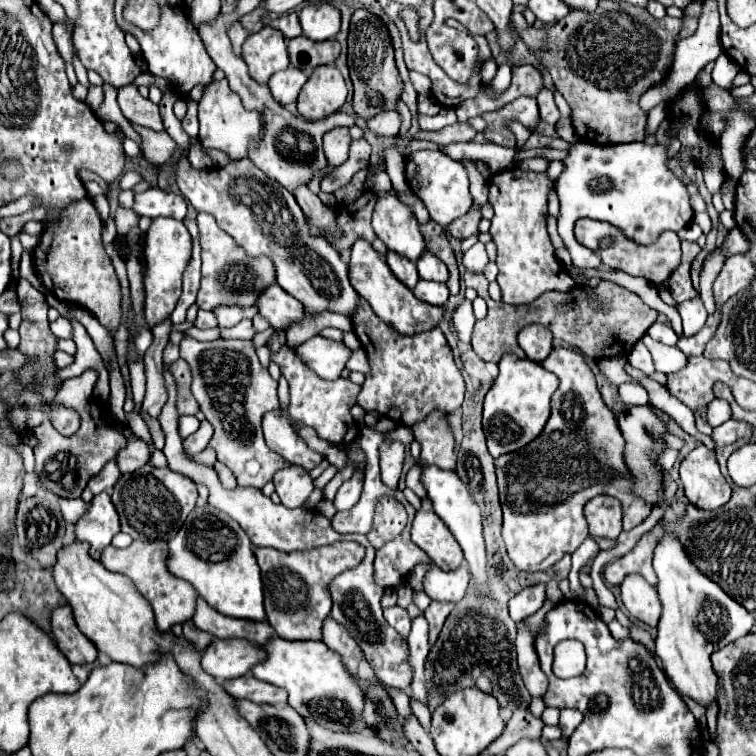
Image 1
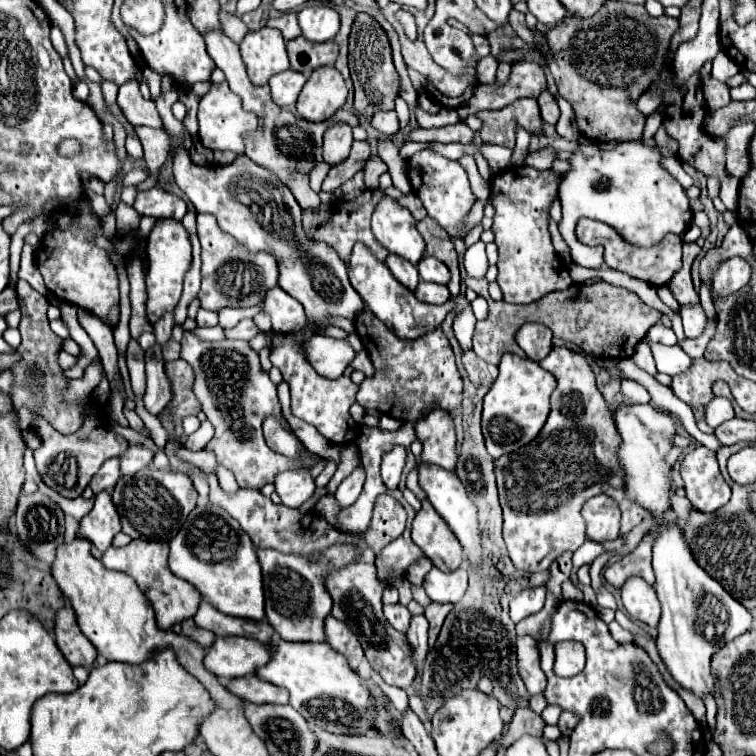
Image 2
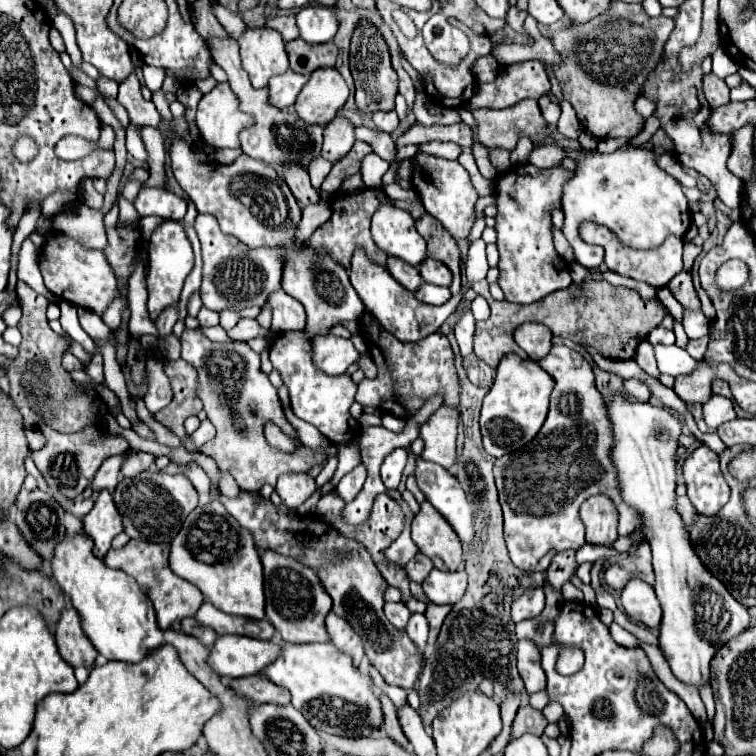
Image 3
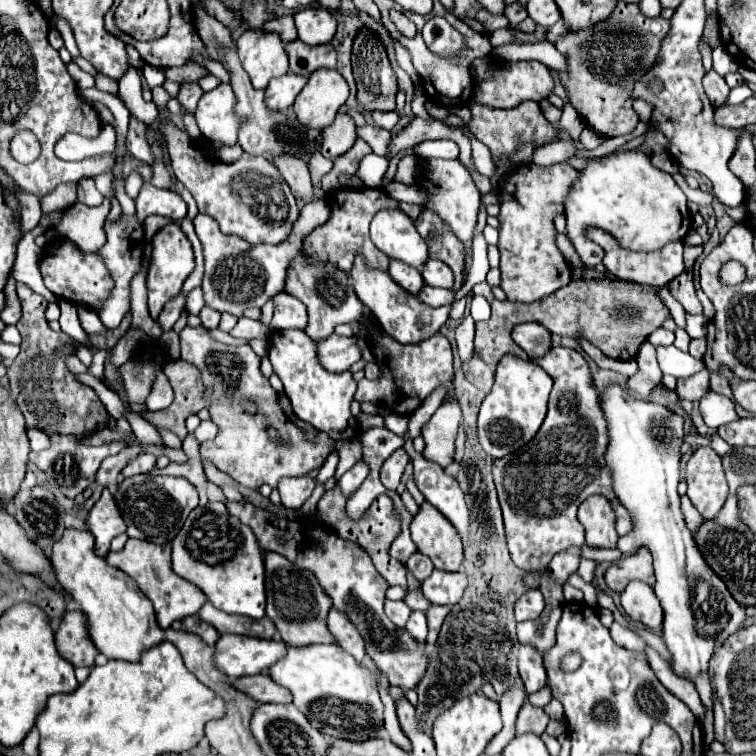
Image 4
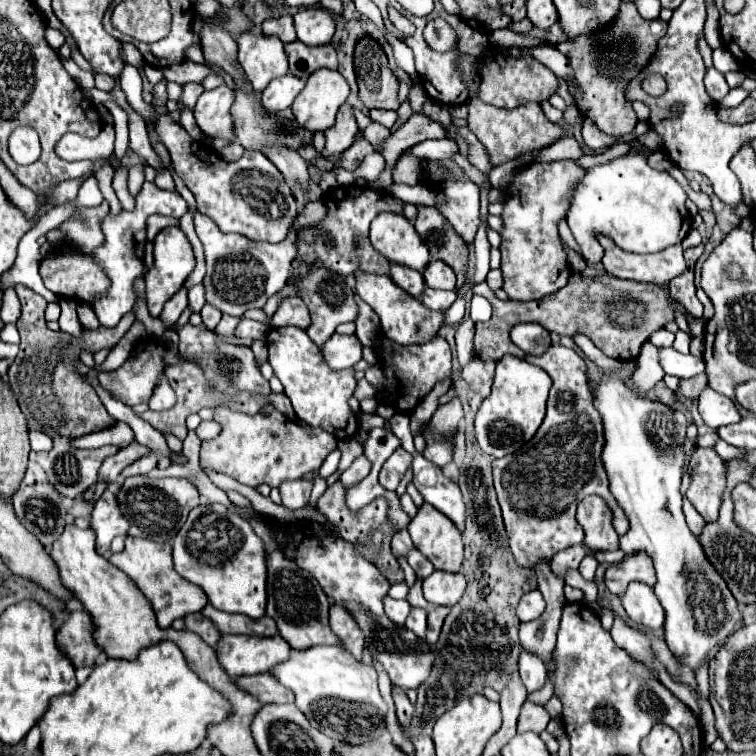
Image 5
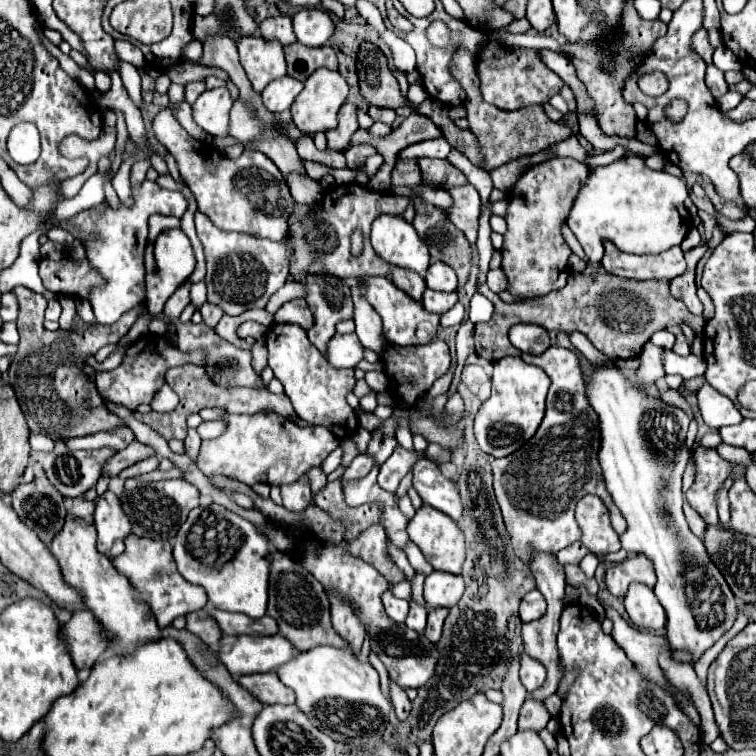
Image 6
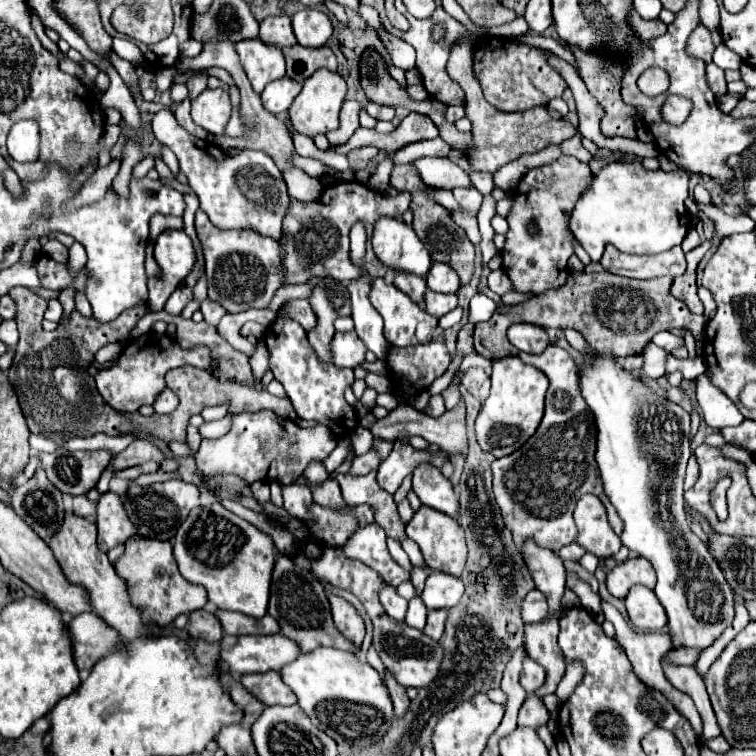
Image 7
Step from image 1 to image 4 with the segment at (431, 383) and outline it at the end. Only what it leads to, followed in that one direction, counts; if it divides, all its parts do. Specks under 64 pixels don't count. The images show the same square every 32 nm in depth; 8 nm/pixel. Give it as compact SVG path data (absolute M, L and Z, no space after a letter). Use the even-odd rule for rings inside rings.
M376 328L368 340L368 346L372 348L376 364L380 366L380 380L370 382L365 377L360 380L354 394L358 402L374 402L400 414L412 414L436 386L444 384L452 390L452 350L450 342L442 334L436 334L420 344L398 344L394 338Z

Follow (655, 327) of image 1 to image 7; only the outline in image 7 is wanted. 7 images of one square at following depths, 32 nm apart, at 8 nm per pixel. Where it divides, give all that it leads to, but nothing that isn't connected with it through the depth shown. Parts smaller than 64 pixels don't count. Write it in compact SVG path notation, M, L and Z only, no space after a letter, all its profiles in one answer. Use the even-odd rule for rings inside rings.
M658 332L652 342L654 342L656 346L668 350L668 352L684 346L684 338L682 338L682 336L676 336L676 334L672 334L672 332Z

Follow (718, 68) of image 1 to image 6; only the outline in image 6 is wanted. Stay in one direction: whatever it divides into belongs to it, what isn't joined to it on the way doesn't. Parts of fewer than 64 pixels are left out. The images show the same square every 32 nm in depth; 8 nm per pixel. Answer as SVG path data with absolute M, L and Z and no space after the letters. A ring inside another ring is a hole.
M720 44L716 50L714 50L714 66L718 66L720 70L742 70L742 64L738 60L738 56L728 50L724 44Z

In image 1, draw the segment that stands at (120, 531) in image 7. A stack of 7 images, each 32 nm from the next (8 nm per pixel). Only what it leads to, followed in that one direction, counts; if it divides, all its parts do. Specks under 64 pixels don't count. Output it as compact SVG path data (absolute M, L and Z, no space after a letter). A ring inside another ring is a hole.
M100 492L92 498L90 510L76 522L76 540L90 542L90 554L98 560L102 550L120 532L120 520L116 508L112 508L111 497Z

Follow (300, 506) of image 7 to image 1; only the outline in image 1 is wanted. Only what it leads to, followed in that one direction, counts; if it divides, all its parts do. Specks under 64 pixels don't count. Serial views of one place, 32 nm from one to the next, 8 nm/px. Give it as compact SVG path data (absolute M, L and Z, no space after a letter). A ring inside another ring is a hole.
M302 466L278 470L274 476L274 486L282 504L288 508L300 508L314 490L314 482L308 470L304 470Z

